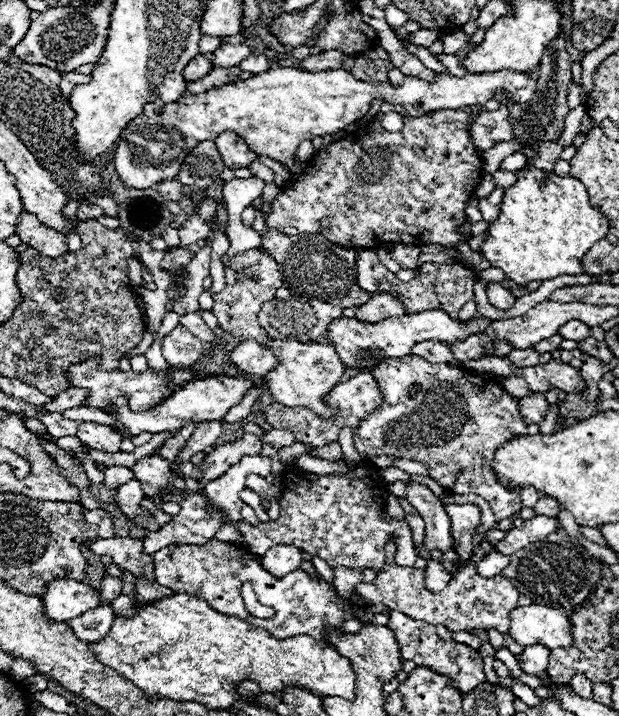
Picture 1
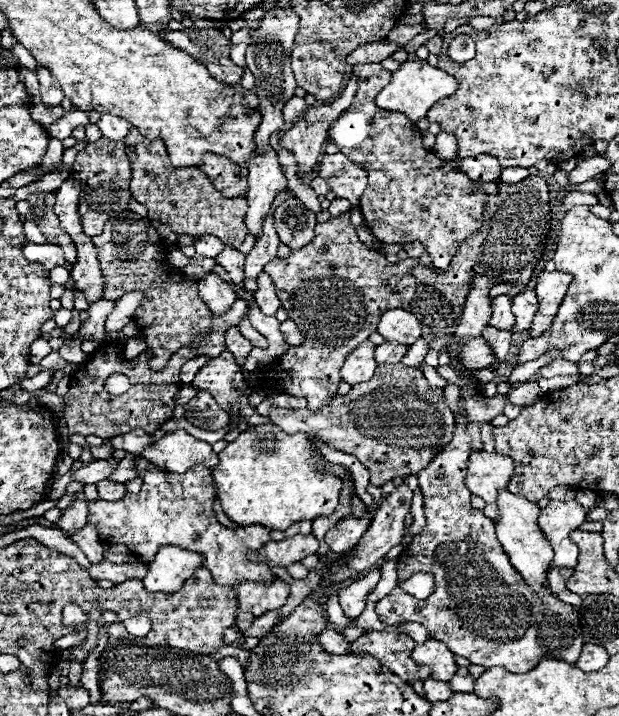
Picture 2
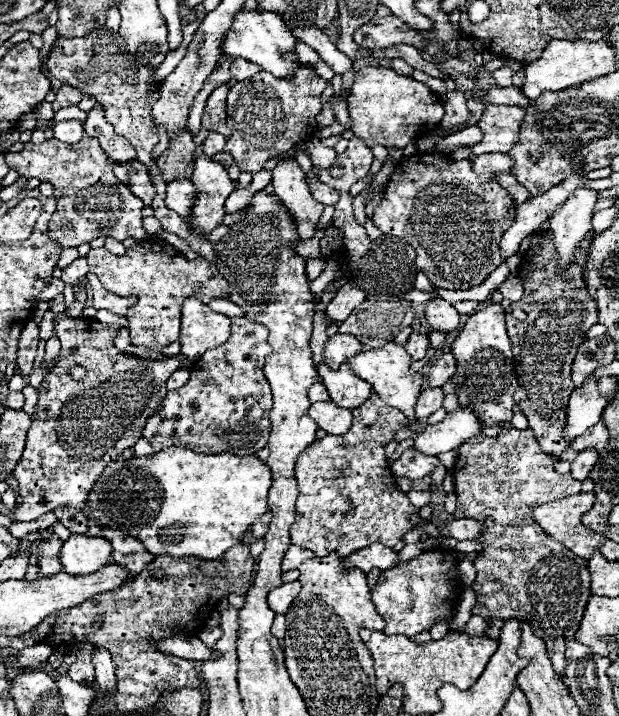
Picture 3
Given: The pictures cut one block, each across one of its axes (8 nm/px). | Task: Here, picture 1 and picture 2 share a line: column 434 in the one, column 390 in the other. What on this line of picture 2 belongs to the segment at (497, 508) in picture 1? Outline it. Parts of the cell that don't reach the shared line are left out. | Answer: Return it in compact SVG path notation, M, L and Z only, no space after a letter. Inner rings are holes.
M378 364L372 380L352 386L350 394L346 396L334 396L330 404L320 412L286 410L272 406L268 410L268 418L280 428L284 428L284 432L288 434L308 432L310 436L320 436L322 442L336 450L354 454L368 468L370 484L374 486L384 486L392 478L406 478L424 470L434 460L434 456L440 454L446 448L446 444L450 444L456 430L454 414L450 408L446 408L444 390L430 386L418 368L404 364Z

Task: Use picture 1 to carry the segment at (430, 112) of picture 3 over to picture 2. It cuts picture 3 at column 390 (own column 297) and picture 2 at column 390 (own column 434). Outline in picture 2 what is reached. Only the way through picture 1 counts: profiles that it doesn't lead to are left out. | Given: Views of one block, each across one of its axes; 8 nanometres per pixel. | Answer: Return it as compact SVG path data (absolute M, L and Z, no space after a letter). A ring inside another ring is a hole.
M408 60L404 64L400 64L398 70L392 72L390 84L386 84L380 94L376 96L376 106L382 110L392 110L392 112L402 112L406 114L412 122L420 122L422 118L426 118L428 110L442 100L444 96L450 96L452 92L456 92L458 82L454 76L442 72L440 68L434 68L422 60Z

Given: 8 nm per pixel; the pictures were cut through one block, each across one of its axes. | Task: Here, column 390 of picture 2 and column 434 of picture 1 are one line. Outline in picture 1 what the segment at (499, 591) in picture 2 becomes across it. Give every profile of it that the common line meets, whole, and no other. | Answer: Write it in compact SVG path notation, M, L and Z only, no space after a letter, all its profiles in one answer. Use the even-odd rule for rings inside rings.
M391 534L391 539L385 546L386 566L378 572L376 580L370 584L358 584L354 588L354 594L358 596L358 602L370 602L372 606L384 604L390 610L404 612L412 616L414 620L426 620L430 624L444 624L448 630L458 632L474 632L474 630L498 630L502 634L508 634L510 624L510 612L516 608L520 592L512 584L510 578L498 574L494 578L484 578L478 574L476 564L466 560L462 566L458 566L458 572L448 582L448 586L440 592L430 592L426 588L426 572L422 568L404 568L398 566L394 560L396 535Z

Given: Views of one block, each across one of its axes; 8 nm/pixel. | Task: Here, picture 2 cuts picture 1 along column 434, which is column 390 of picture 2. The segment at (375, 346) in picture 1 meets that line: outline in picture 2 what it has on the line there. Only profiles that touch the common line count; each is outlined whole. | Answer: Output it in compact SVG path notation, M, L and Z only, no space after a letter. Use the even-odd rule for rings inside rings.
M388 310L378 322L378 332L386 340L396 340L402 344L412 344L420 338L420 322L408 310Z

